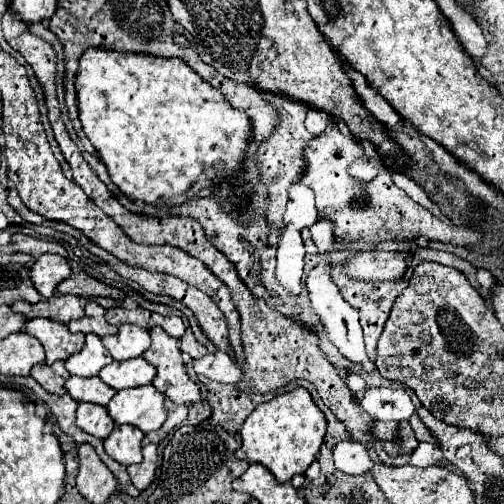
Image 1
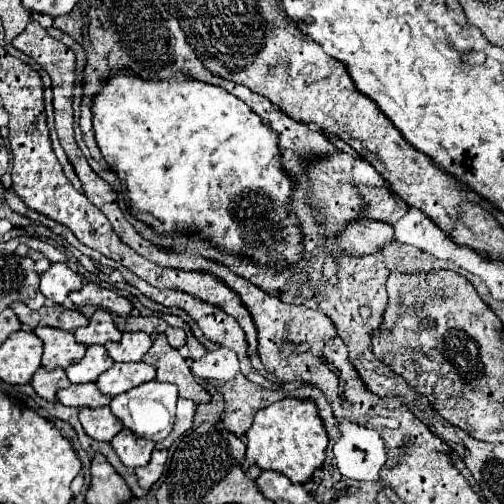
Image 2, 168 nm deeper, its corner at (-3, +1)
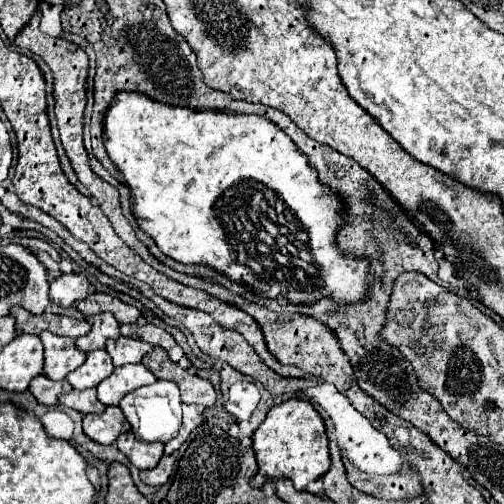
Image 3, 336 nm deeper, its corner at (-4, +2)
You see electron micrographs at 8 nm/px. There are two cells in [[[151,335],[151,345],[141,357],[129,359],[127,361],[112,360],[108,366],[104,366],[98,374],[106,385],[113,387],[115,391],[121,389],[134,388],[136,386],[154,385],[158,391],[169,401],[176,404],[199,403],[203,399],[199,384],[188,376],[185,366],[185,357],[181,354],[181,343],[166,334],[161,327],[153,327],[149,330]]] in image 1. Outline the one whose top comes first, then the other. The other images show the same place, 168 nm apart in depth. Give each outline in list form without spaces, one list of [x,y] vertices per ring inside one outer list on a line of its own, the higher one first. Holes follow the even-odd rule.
[[[153,327],[149,332],[151,345],[141,357],[156,368],[151,385],[173,403],[199,403],[203,399],[201,389],[186,373],[186,360],[180,352],[179,340],[170,337],[161,327]]]
[[[136,357],[127,361],[112,360],[112,363],[100,370],[97,377],[115,391],[120,391],[150,385],[156,373],[156,368],[151,363],[143,357]]]

